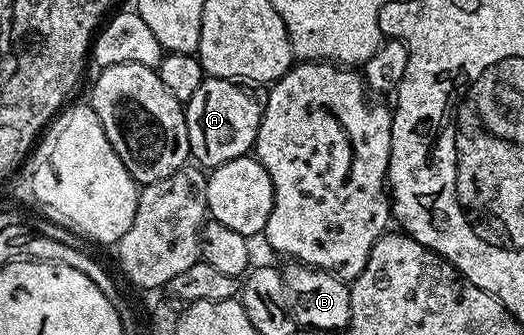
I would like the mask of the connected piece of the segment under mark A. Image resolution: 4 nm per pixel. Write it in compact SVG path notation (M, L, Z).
M207 76L204 77L201 88L197 88L197 92L193 92L191 99L185 103L191 158L200 167L214 168L234 158L241 158L252 153L263 115L263 102L260 99L255 99L246 89L250 90L246 85L230 78Z

